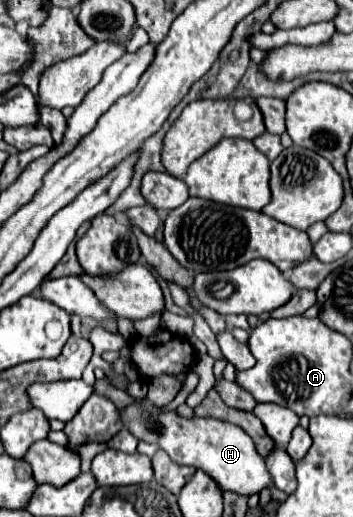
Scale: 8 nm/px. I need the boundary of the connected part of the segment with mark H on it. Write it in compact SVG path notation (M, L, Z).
M142 399L124 407L120 411L120 421L138 441L158 445L178 465L190 465L190 467L202 469L224 491L252 495L272 485L272 477L264 465L264 459L256 453L254 441L238 425L232 425L228 421L220 421L214 417L186 419L176 411L162 411L162 407L156 407L148 399Z

